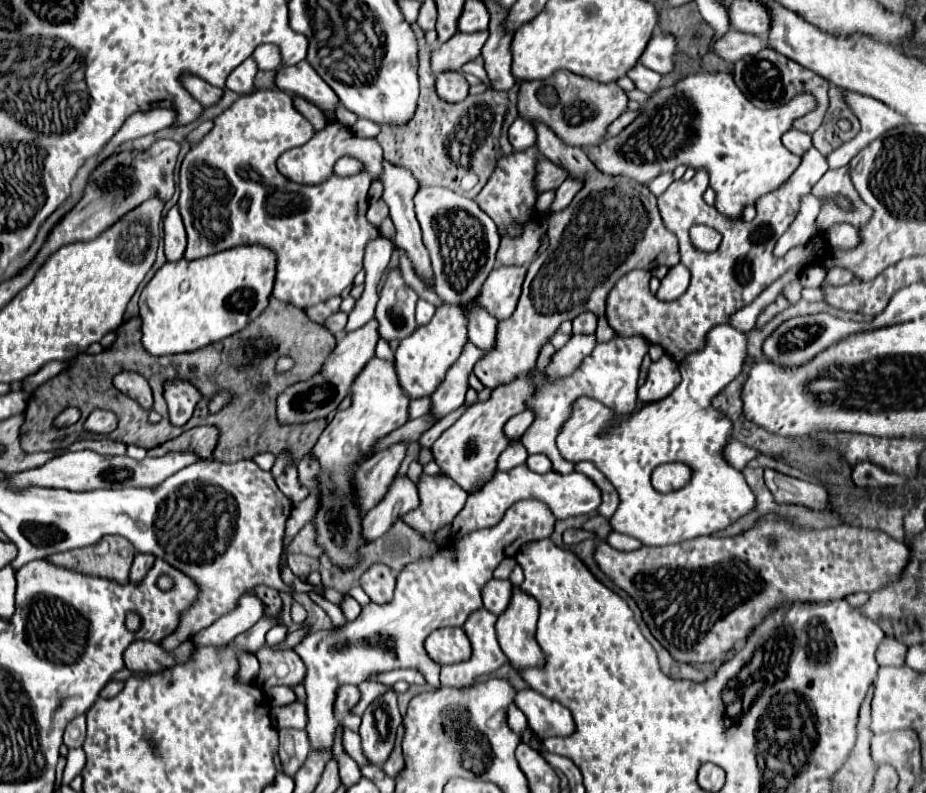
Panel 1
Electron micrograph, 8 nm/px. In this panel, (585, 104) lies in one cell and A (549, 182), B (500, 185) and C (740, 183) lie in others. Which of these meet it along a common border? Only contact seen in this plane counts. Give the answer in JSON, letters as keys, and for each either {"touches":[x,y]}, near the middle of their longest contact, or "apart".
{"A":"apart","B":"apart","C":{"touches":[595,144]}}

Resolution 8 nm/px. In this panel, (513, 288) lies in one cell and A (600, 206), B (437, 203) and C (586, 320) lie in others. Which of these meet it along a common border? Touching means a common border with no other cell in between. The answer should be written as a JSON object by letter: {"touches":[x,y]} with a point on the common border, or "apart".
{"A":{"touches":[518,297]},"B":{"touches":[479,296]},"C":"apart"}

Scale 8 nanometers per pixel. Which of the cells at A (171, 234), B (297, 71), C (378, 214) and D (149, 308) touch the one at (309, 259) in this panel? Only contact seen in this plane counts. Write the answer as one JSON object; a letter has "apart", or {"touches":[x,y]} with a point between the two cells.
{"A":{"touches":[184,228]},"B":{"touches":[284,91]},"C":{"touches":[372,224]},"D":{"touches":[242,245]}}

